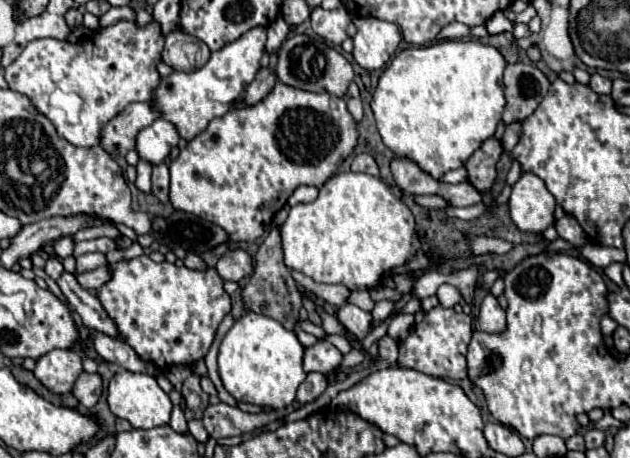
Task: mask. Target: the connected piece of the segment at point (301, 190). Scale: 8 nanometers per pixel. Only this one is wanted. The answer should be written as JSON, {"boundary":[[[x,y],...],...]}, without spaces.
{"boundary":[[[302,185],[302,187],[298,187],[298,189],[292,193],[292,197],[288,199],[288,205],[294,207],[294,205],[298,205],[298,203],[310,203],[310,201],[314,201],[316,197],[318,197],[318,189],[316,189],[316,187],[306,187],[306,185]]]}

